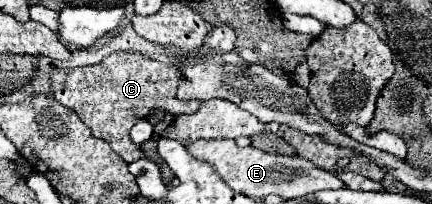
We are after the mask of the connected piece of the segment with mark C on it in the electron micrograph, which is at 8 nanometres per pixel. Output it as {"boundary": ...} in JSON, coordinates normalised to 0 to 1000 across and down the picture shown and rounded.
{"boundary":[[[275,250],[243,279],[234,309],[178,338],[123,338],[118,348],[118,466],[141,515],[160,525],[183,564],[183,583],[215,642],[220,672],[243,681],[266,750],[275,750],[294,799],[331,770],[326,721],[299,681],[299,632],[336,583],[350,544],[377,534],[414,574],[428,554],[451,554],[470,495],[414,495],[405,475],[419,348],[405,319],[382,319],[340,289],[322,260]]]}

